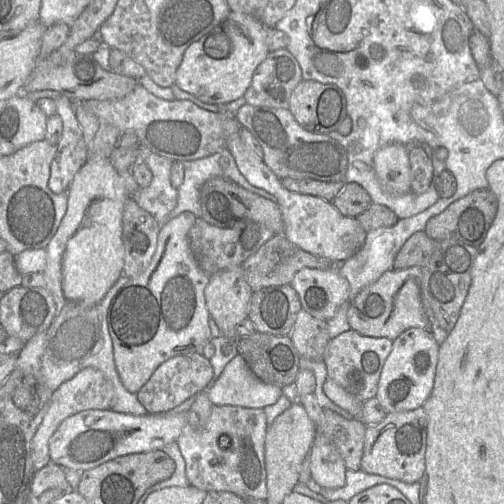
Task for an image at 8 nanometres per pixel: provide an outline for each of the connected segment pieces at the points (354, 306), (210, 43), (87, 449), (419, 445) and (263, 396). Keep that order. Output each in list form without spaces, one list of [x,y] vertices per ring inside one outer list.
[[[419,266],[402,270],[389,270],[378,280],[362,289],[350,302],[347,320],[352,330],[363,336],[388,338],[394,341],[402,332],[410,328],[426,330],[438,345],[442,344],[448,332],[431,322],[422,300],[420,282],[422,268]]]
[[[231,11],[221,24],[186,49],[175,84],[207,104],[223,106],[237,100],[245,94],[255,70],[270,53],[266,43],[269,31],[256,18]]]
[[[110,409],[85,410],[66,418],[59,425],[49,441],[50,458],[51,461],[63,468],[82,472],[120,456],[163,450],[166,445],[177,441],[186,424],[188,424],[187,412],[174,415],[148,413],[138,416],[115,412]]]
[[[422,407],[387,413],[378,424],[367,426],[361,470],[405,483],[418,482],[425,470],[426,413]]]
[[[239,354],[226,365],[207,393],[214,406],[260,409],[275,404],[283,394],[279,387],[260,381]]]

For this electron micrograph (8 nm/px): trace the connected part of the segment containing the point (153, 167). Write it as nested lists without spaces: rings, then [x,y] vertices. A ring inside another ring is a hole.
[[[151,153],[144,159],[152,173],[149,186],[140,188],[132,197],[140,208],[150,213],[162,227],[177,205],[178,189],[171,183],[173,161]]]

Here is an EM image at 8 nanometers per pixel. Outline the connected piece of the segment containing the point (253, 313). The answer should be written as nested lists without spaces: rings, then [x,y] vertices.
[[[290,284],[254,291],[248,318],[257,332],[275,336],[290,336],[301,303]]]

